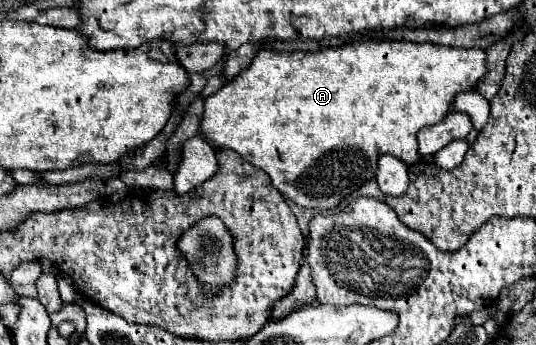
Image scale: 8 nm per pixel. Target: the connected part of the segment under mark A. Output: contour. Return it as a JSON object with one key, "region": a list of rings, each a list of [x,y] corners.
{"region":[[[383,40],[383,42],[365,42],[365,44],[347,44],[341,48],[325,48],[317,54],[279,54],[271,50],[261,50],[255,54],[249,68],[245,68],[241,74],[233,78],[233,82],[227,82],[219,92],[211,94],[205,100],[205,114],[201,120],[201,134],[213,148],[231,148],[241,158],[245,158],[255,168],[261,168],[269,174],[271,184],[293,204],[301,208],[313,208],[313,210],[333,210],[337,208],[343,198],[353,194],[357,188],[361,188],[365,182],[369,182],[375,176],[377,170],[377,158],[379,154],[391,154],[401,158],[405,164],[415,164],[421,160],[415,144],[415,134],[427,126],[435,124],[445,118],[445,114],[451,112],[451,102],[457,92],[471,90],[481,76],[485,76],[485,52],[481,48],[451,48],[451,46],[439,46],[439,44],[417,44],[409,40]]]}

